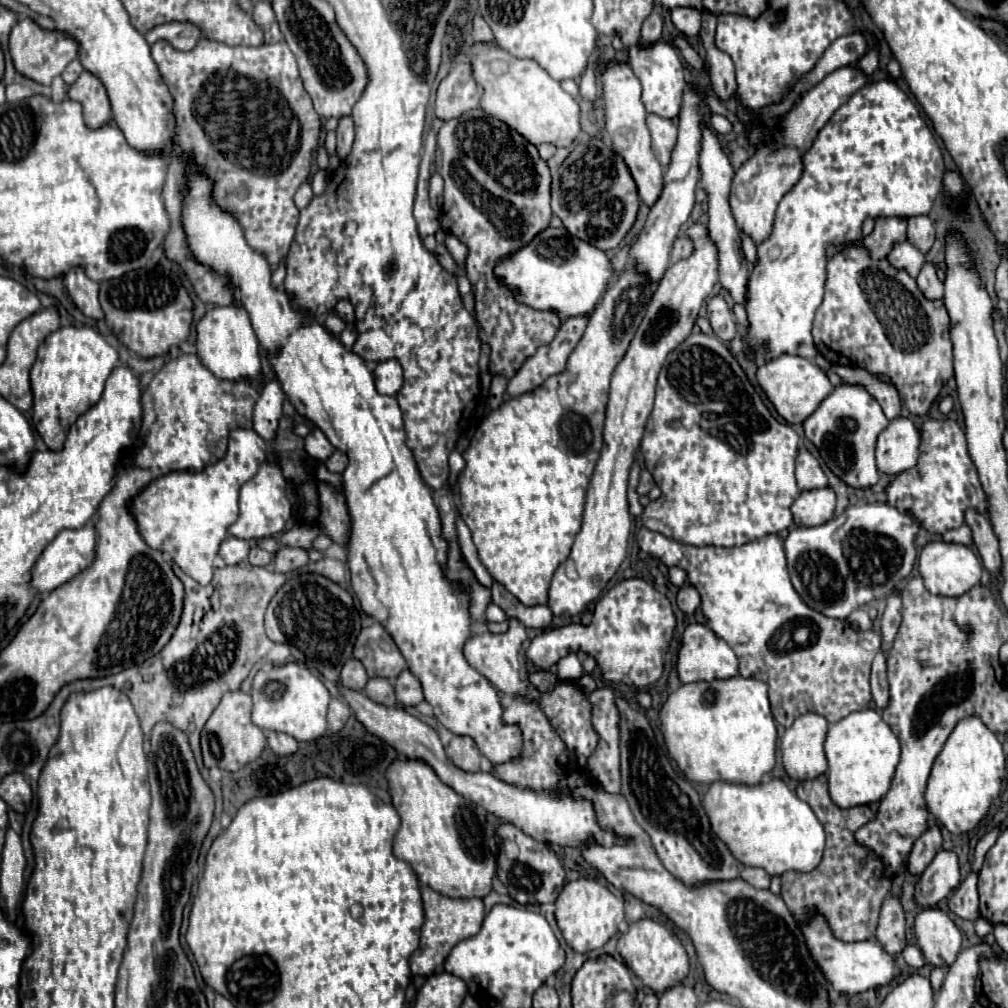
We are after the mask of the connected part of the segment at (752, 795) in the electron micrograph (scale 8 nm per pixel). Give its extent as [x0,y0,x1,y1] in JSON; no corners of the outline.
[703,778,825,876]

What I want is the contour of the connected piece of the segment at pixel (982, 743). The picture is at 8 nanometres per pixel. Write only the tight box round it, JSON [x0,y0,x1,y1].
[925,716,1005,834]

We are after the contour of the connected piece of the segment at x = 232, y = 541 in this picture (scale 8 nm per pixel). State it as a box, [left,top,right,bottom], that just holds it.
[219,536,251,564]

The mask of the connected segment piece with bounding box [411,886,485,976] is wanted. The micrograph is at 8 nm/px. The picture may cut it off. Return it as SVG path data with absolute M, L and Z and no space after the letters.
M427 886L421 888L423 896L423 908L425 908L425 924L421 928L421 944L411 954L411 972L413 976L431 976L435 968L441 968L453 950L453 946L465 938L475 936L481 930L485 912L483 912L483 900L481 898L469 898L469 900L453 900L447 898Z

